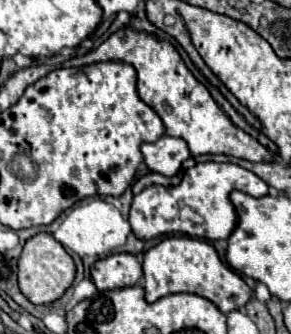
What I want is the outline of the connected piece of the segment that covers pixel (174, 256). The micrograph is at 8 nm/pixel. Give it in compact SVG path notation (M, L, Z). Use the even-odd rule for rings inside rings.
M187 236L165 238L157 246L145 252L143 288L147 302L155 302L175 292L189 292L211 300L225 314L243 308L251 298L251 288L245 284L245 280L239 274L235 274L229 266L221 262L219 254L209 242L187 238Z

